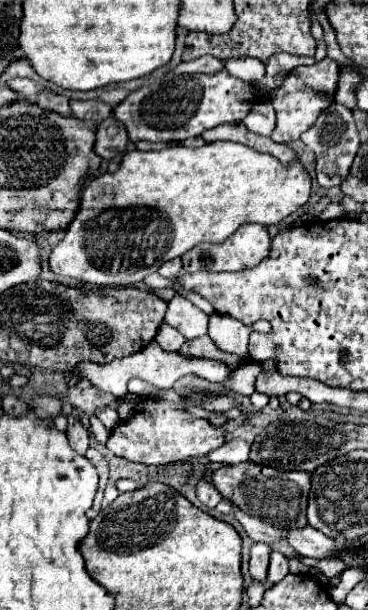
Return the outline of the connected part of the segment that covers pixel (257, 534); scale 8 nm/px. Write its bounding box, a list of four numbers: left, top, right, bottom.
[231,504,285,544]

